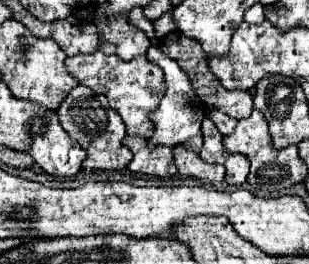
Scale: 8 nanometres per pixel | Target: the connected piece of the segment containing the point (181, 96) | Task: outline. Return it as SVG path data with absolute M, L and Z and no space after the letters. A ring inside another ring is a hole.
M150 47L146 57L164 71L166 85L168 85L162 103L150 115L150 121L154 123L154 135L148 139L148 147L152 149L154 145L168 145L168 147L182 145L182 147L186 147L194 153L200 153L200 149L202 149L202 129L200 129L200 125L202 125L202 119L204 119L204 107L202 107L202 101L198 99L198 95L194 93L188 75L178 67L178 63L174 63L174 59L164 55L158 47Z

